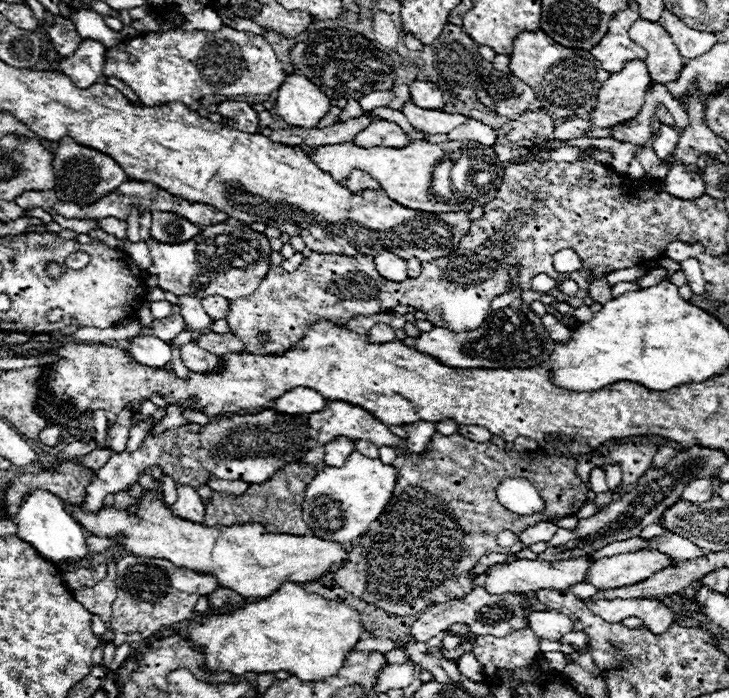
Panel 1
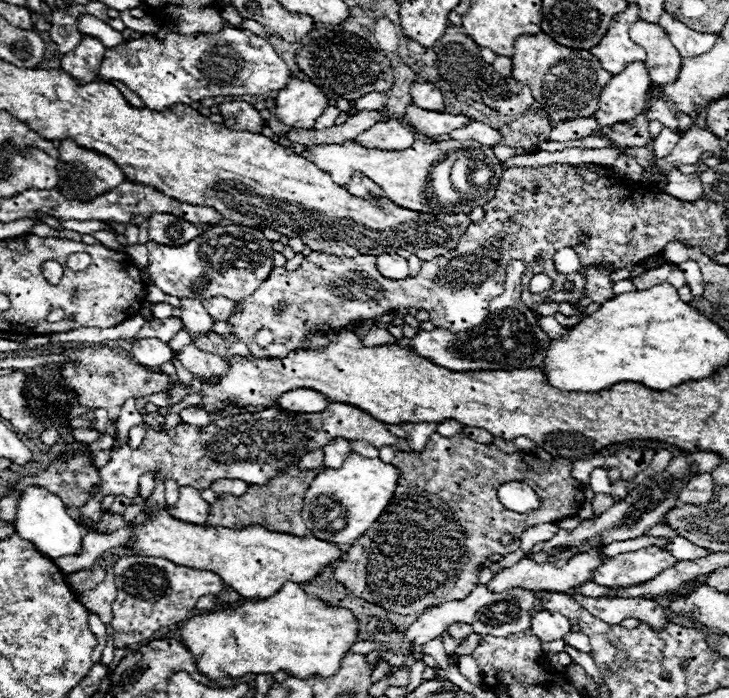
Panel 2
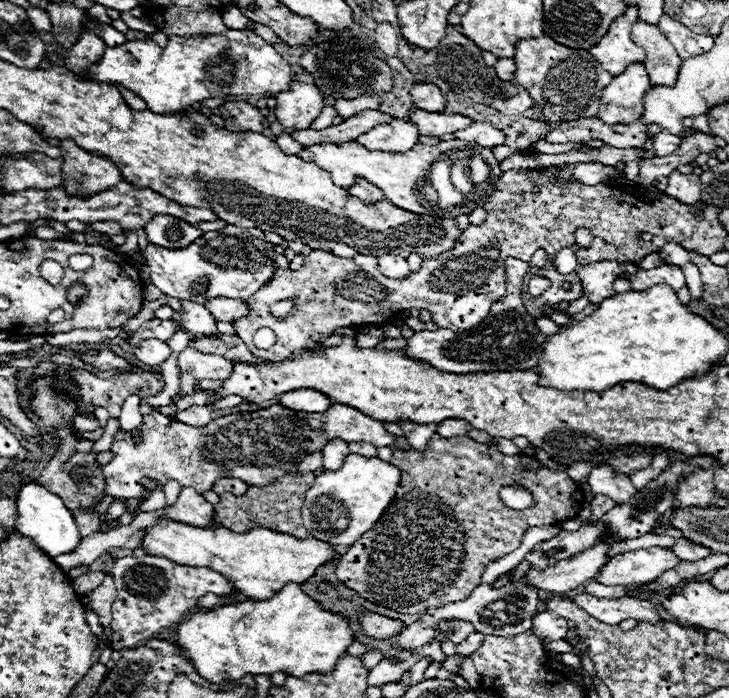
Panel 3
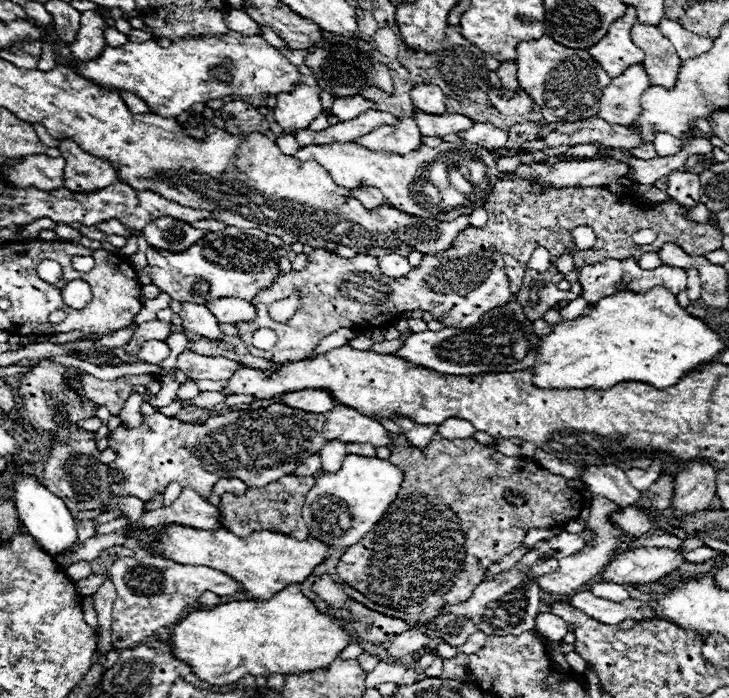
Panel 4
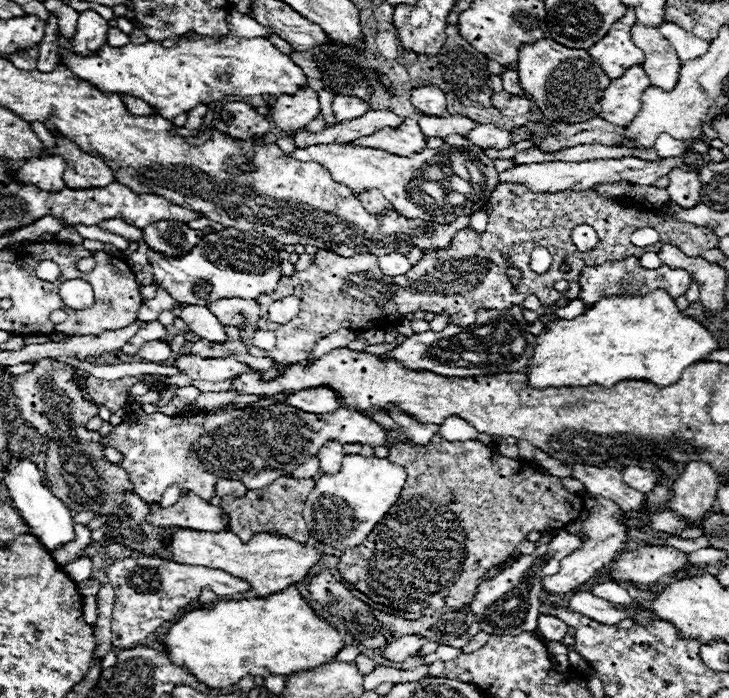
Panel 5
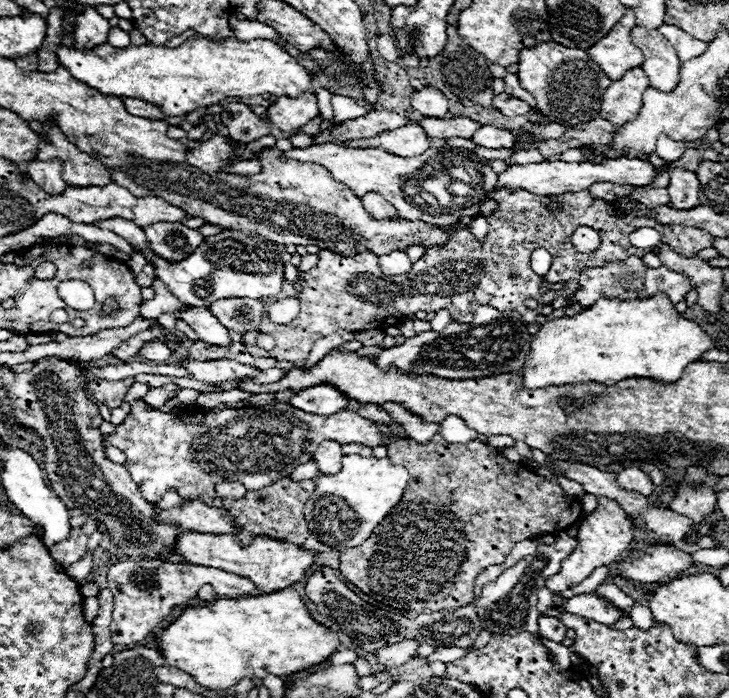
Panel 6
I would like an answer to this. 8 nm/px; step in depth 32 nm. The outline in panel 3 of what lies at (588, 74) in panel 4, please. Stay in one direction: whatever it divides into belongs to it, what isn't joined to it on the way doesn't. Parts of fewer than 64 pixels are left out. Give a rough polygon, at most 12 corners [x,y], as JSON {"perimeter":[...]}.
{"perimeter":[[518,40],[516,82],[550,122],[596,116],[612,76],[588,50]]}

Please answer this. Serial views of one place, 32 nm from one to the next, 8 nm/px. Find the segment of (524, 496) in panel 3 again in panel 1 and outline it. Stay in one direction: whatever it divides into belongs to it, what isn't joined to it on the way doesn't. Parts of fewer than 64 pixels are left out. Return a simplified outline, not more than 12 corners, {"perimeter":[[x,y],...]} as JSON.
{"perimeter":[[504,478],[498,500],[520,516],[546,510],[526,478]]}

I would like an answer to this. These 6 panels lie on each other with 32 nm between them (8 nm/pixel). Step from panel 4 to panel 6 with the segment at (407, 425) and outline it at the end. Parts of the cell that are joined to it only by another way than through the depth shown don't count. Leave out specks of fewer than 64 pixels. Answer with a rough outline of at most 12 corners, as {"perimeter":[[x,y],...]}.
{"perimeter":[[392,404],[382,408],[402,424],[406,436],[418,444],[426,444],[438,434],[438,424],[426,424],[408,418]]}

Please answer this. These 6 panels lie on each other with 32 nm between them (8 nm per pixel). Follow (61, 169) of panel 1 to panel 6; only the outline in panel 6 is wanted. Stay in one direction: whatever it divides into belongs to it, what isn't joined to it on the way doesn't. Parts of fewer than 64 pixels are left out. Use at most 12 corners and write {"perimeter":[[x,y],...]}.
{"perimeter":[[44,124],[52,144],[40,140],[38,160],[60,158],[68,186],[112,182],[100,160],[66,140],[58,126]]}

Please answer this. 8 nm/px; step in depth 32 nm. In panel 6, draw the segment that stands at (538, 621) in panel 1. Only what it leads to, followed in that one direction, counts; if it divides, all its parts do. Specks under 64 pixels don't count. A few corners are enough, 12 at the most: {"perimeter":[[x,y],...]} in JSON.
{"perimeter":[[554,616],[538,618],[538,632],[542,638],[562,642],[566,626]]}

